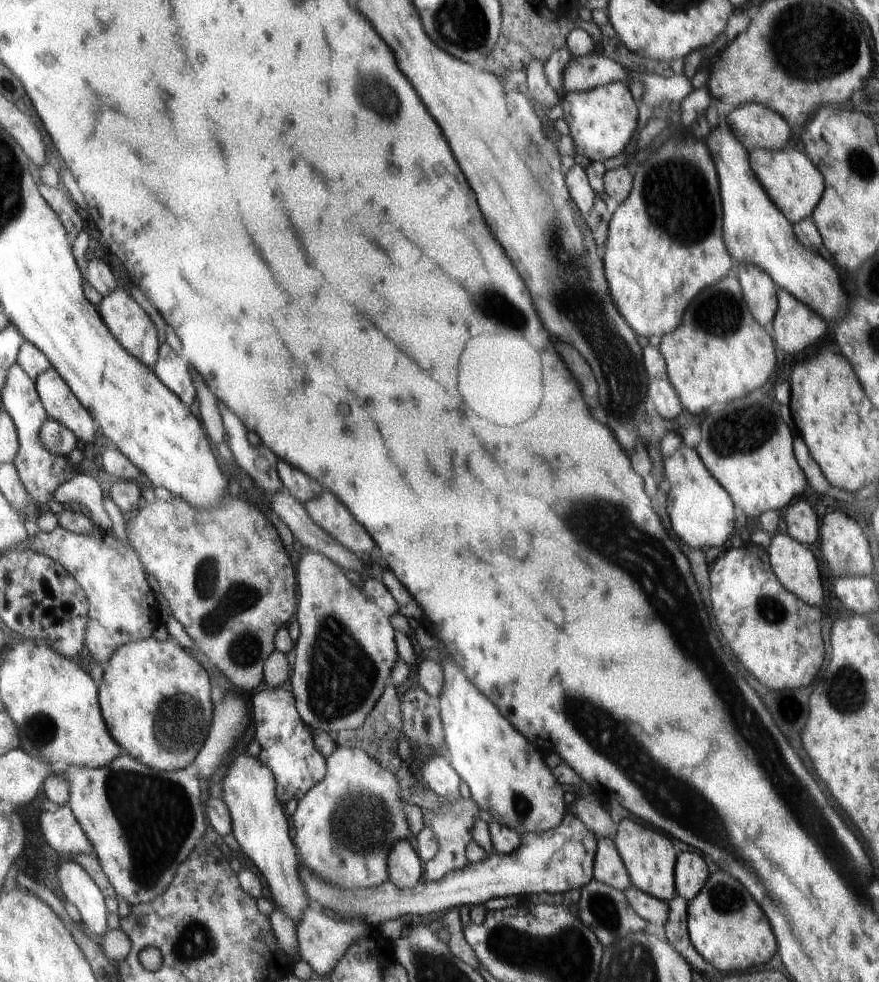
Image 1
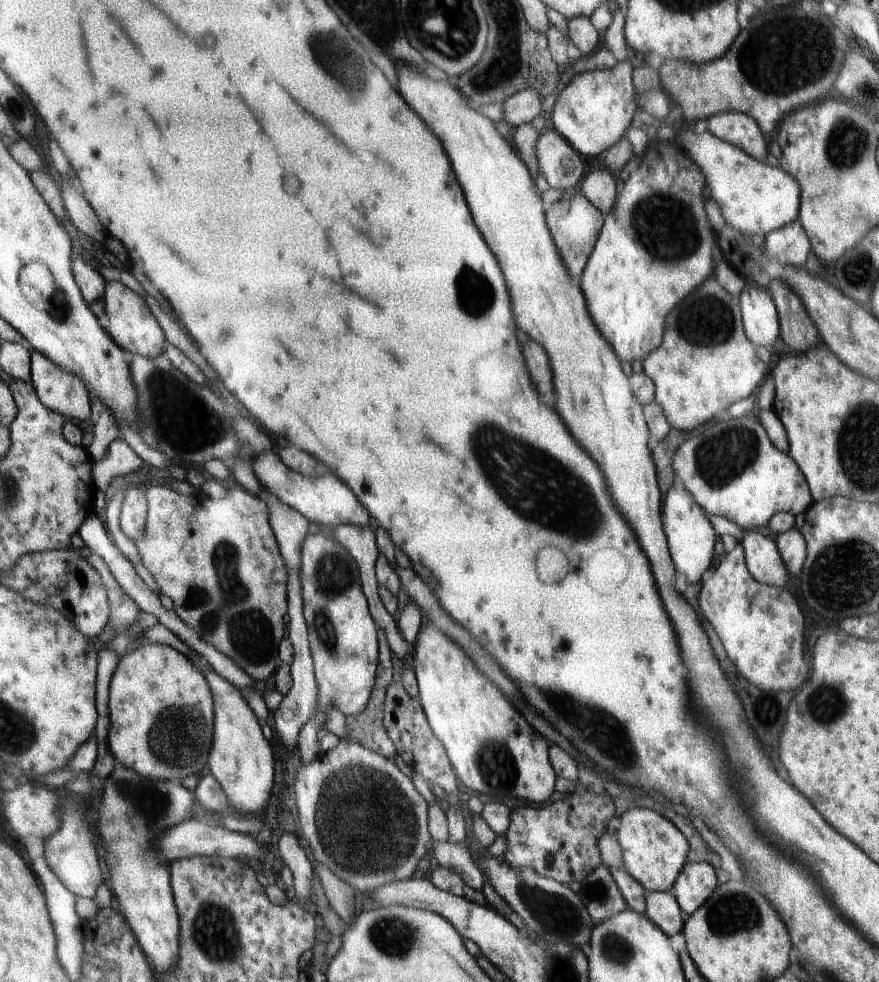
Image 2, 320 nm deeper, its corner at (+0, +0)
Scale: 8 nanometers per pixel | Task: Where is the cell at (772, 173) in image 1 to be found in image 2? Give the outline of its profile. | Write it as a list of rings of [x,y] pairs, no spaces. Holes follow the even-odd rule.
[[[684,126],[677,131],[676,144],[683,148],[705,175],[706,186],[711,186],[711,200],[718,204],[726,225],[739,230],[742,235],[763,238],[797,220],[800,187],[793,175],[780,166],[773,167],[765,162],[758,162],[745,151],[708,131],[695,134],[692,127]]]

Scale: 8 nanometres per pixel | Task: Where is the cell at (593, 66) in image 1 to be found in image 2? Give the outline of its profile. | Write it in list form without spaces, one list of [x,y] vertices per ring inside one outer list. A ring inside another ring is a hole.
[[[530,89],[516,92],[503,102],[503,119],[511,128],[519,127],[524,123],[530,123],[537,119],[540,112],[541,99],[539,95]]]

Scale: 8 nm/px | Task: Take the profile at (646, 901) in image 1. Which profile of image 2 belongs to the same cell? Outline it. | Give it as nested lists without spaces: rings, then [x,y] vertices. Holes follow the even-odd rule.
[[[671,891],[646,893],[645,914],[670,937],[683,929],[685,915]]]

